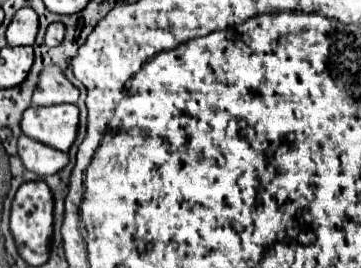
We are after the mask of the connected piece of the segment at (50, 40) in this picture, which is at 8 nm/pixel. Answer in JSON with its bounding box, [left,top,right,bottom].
[46,22,64,46]

